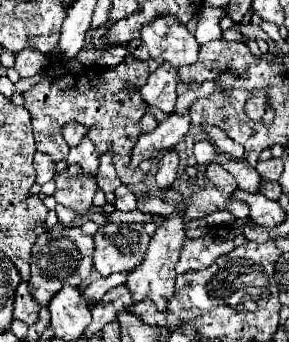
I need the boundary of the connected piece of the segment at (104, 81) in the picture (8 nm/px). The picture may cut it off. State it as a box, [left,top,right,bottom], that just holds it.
[22,55,152,185]

